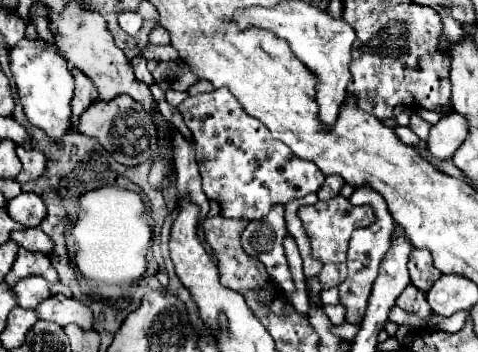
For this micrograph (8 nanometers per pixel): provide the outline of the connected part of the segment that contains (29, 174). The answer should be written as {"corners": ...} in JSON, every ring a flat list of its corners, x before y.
{"corners":[[17,148,17,156,23,164,21,172,17,174,17,182,29,182,29,180,35,180,37,176,43,174,43,168,47,164,43,152,37,152,37,150,25,150,25,148]]}

